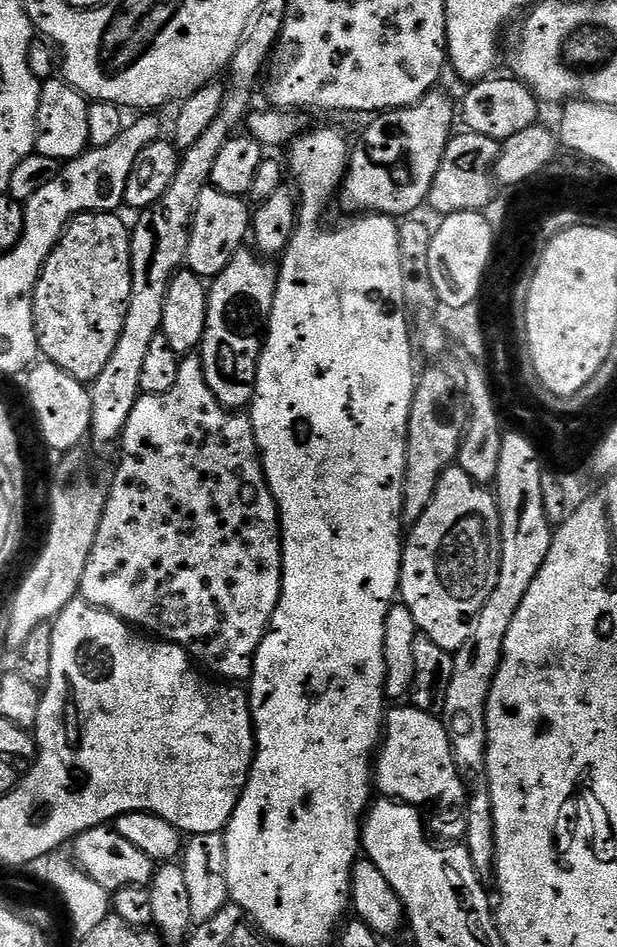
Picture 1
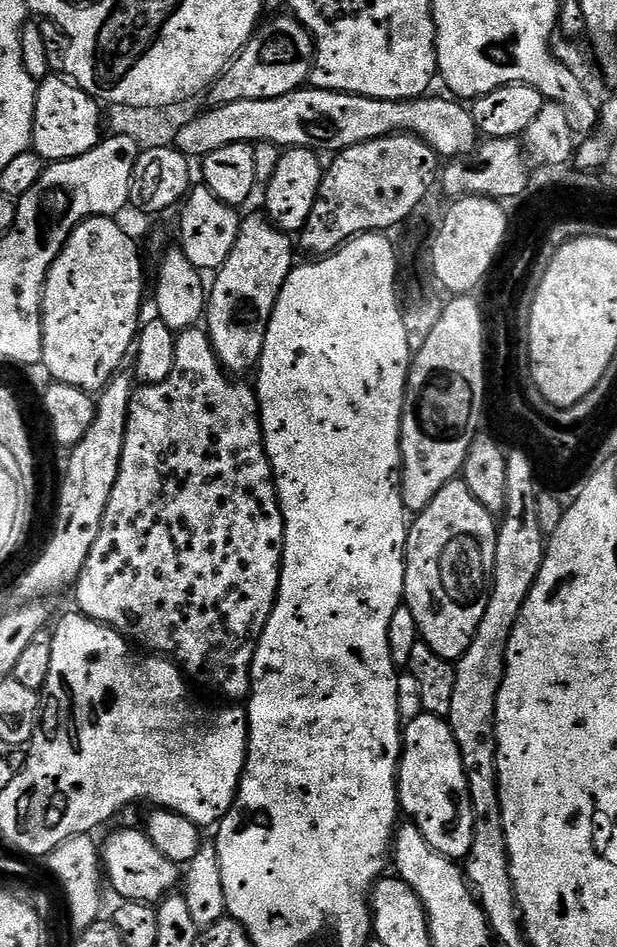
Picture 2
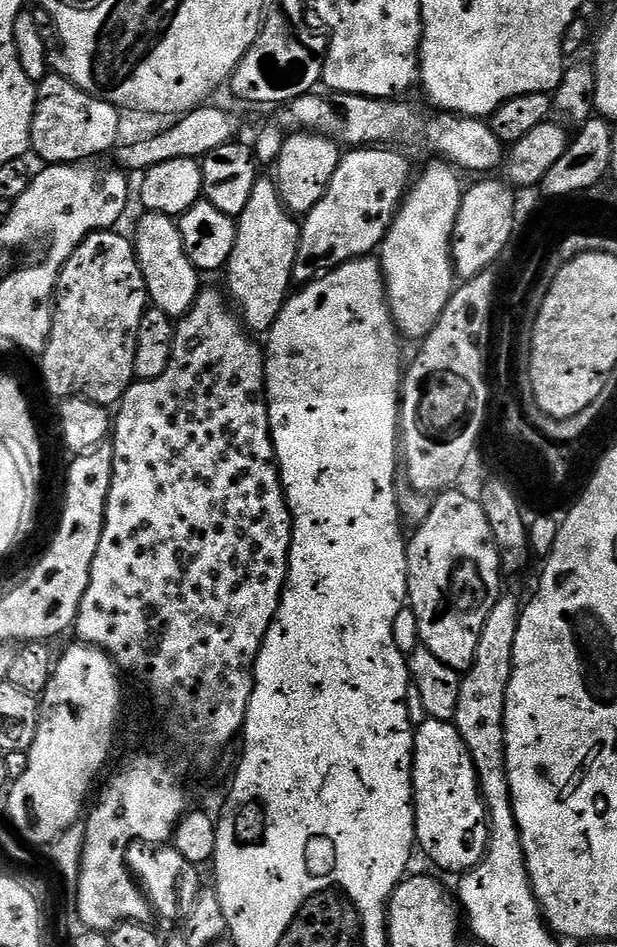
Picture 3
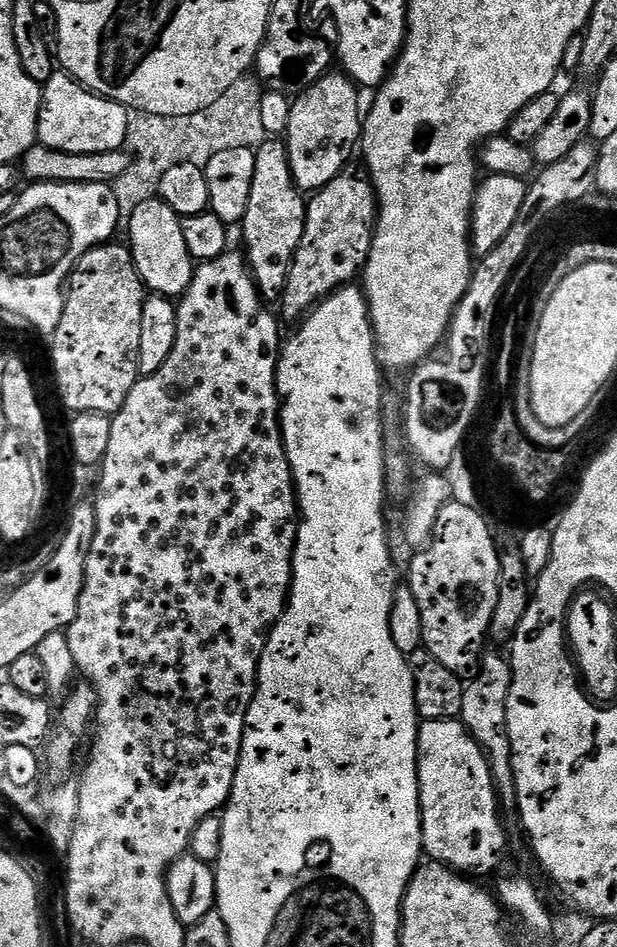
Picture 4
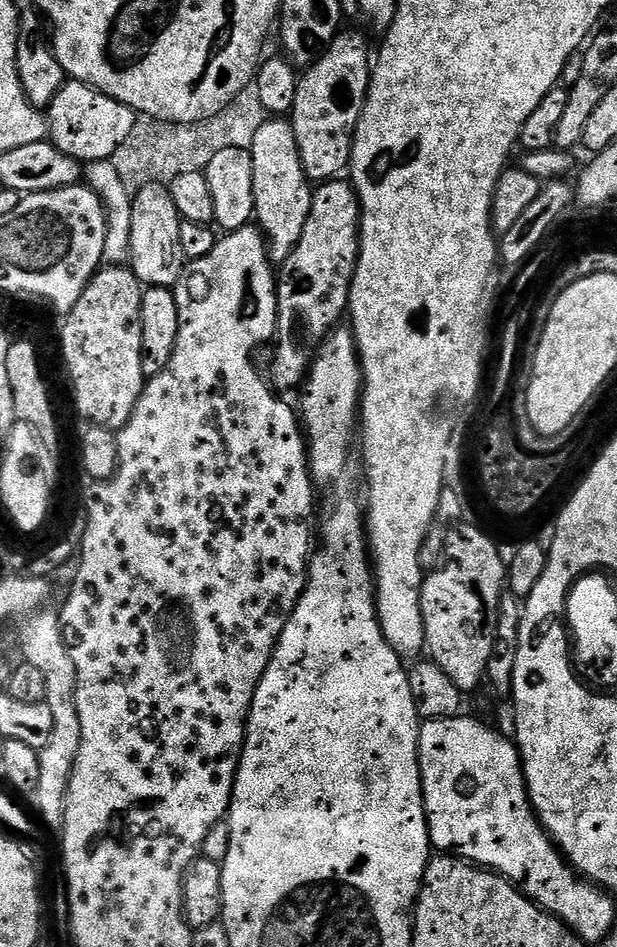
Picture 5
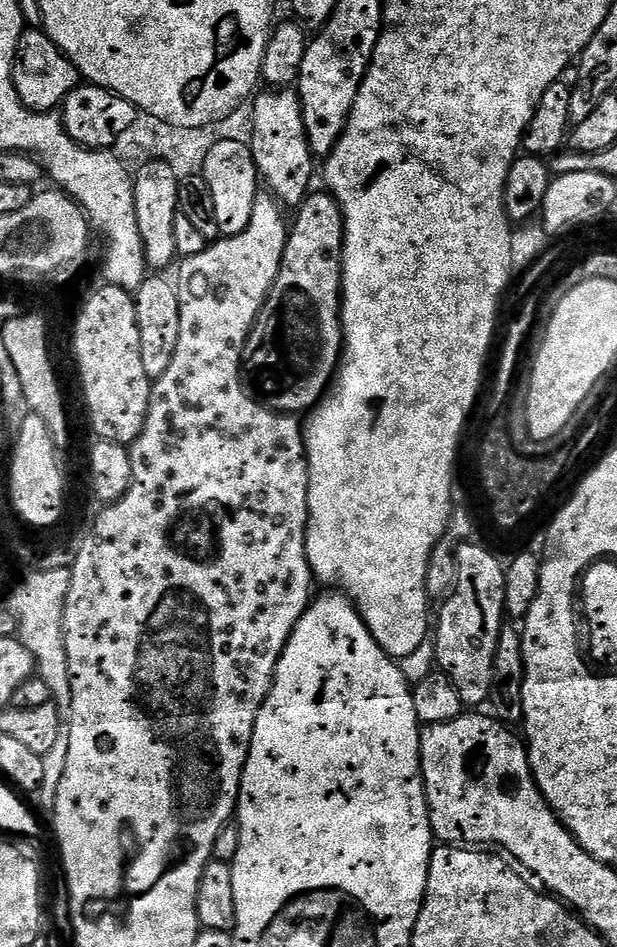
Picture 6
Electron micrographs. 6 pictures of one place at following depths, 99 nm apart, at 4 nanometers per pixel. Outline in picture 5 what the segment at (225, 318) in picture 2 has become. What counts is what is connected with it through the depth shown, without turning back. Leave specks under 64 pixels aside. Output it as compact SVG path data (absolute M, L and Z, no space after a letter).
M287 119L265 120L258 128L250 151L254 166L254 220L264 234L268 259L273 265L283 266L298 238L302 238L302 230L306 230L314 188L304 172L298 154L298 140L294 138L294 130Z

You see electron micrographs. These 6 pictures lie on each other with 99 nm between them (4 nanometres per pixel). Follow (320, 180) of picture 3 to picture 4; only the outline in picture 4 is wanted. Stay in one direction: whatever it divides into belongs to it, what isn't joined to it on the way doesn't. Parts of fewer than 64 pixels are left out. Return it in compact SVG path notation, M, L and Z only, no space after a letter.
M329 70L314 86L292 100L290 126L286 133L290 174L297 188L305 194L315 194L334 182L343 168L349 167L352 155L357 155L362 140L361 89L343 70Z

